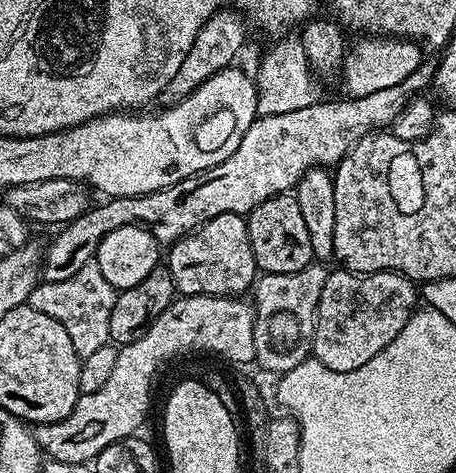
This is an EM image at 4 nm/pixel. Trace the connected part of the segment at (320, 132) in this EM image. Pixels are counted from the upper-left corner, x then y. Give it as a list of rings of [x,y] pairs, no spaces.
[[[424,63],[412,75],[406,76],[402,83],[394,87],[383,88],[370,95],[345,99],[346,101],[324,101],[312,104],[298,111],[288,111],[286,114],[270,114],[268,116],[257,116],[255,121],[250,123],[246,135],[242,135],[242,143],[238,143],[238,151],[230,155],[222,163],[218,163],[205,173],[195,173],[192,177],[182,179],[162,191],[147,193],[141,197],[109,197],[101,200],[101,205],[93,204],[78,219],[71,221],[69,225],[61,225],[55,230],[56,238],[42,249],[42,260],[40,263],[40,275],[46,281],[61,281],[74,276],[84,264],[95,258],[98,247],[110,231],[118,231],[118,227],[130,227],[140,225],[154,239],[161,243],[171,243],[180,240],[187,233],[205,225],[210,219],[227,213],[239,213],[247,215],[251,213],[258,203],[270,199],[279,193],[286,193],[295,190],[296,184],[306,175],[306,171],[319,169],[321,167],[335,167],[340,160],[357,145],[367,133],[387,130],[398,119],[398,115],[408,106],[413,97],[423,94],[424,88],[429,88],[434,77],[433,66]]]

